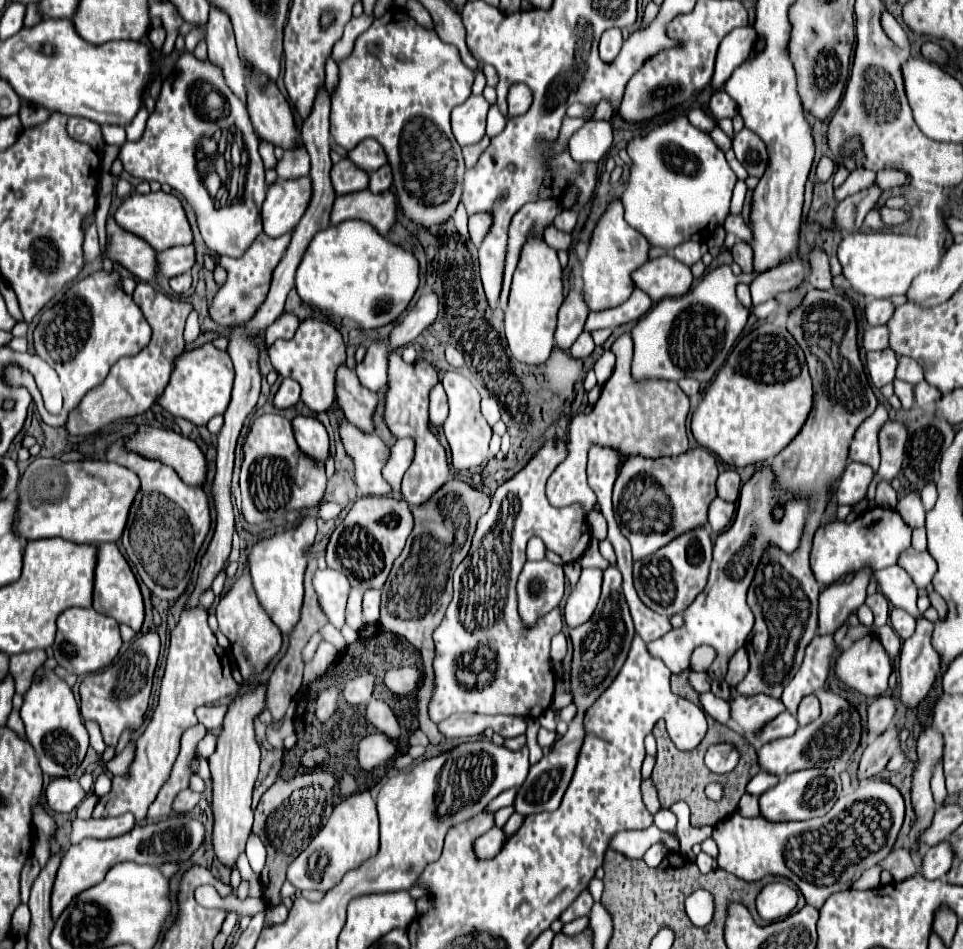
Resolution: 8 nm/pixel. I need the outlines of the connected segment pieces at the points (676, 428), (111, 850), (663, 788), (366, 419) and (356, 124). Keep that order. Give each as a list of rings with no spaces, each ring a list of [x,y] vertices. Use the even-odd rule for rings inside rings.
[[[620,335],[612,351],[616,355],[616,367],[612,377],[604,383],[598,403],[594,405],[590,415],[574,415],[568,431],[568,455],[556,467],[556,471],[548,479],[548,499],[554,507],[582,505],[586,513],[596,505],[596,495],[590,487],[586,487],[586,463],[588,449],[594,445],[616,449],[624,461],[630,457],[676,457],[688,451],[688,433],[686,433],[686,417],[690,411],[690,401],[684,391],[674,381],[646,381],[634,383],[630,375],[630,359],[632,359],[632,339],[630,335]]]
[[[172,815],[164,821],[158,823],[148,823],[148,825],[136,825],[132,831],[114,837],[114,839],[84,839],[78,845],[72,845],[60,863],[60,869],[56,873],[56,881],[52,887],[52,897],[50,897],[50,909],[52,917],[58,919],[58,915],[70,905],[74,895],[86,891],[88,887],[100,883],[100,879],[106,875],[110,867],[122,861],[134,861],[134,863],[148,863],[148,865],[160,865],[166,861],[178,863],[178,861],[188,861],[204,841],[204,825],[196,821],[194,817],[188,815]]]
[[[712,718],[708,720],[708,733],[702,740],[702,743],[694,749],[694,751],[678,751],[674,747],[674,743],[670,741],[668,733],[666,733],[666,727],[664,727],[664,721],[658,721],[654,725],[654,737],[656,737],[656,745],[658,745],[658,755],[656,755],[656,765],[654,765],[654,771],[652,771],[652,783],[656,785],[656,791],[658,791],[658,799],[660,799],[660,805],[662,807],[672,807],[676,801],[686,801],[690,805],[690,819],[692,819],[692,827],[704,827],[704,825],[710,825],[714,827],[716,823],[720,823],[726,815],[732,815],[738,807],[738,801],[740,797],[744,795],[744,787],[746,783],[758,773],[758,763],[754,763],[754,755],[756,755],[756,749],[752,745],[748,745],[744,741],[744,737],[732,729],[728,729],[726,725],[720,725],[720,723],[714,723]],[[716,743],[732,743],[734,747],[740,749],[742,757],[740,757],[740,763],[734,771],[726,773],[726,775],[714,775],[706,769],[706,765],[702,763],[704,759],[704,753],[710,745],[716,745]],[[712,781],[718,781],[722,785],[728,785],[728,793],[722,797],[722,801],[710,801],[704,793],[704,787]]]
[[[342,365],[336,375],[336,399],[346,415],[346,419],[364,433],[374,433],[372,415],[378,407],[380,395],[372,391],[362,391],[358,387],[358,377],[352,369]]]
[[[396,7],[374,19],[372,27],[356,39],[352,55],[340,63],[340,83],[332,97],[330,135],[346,151],[368,137],[376,139],[384,147],[392,167],[392,185],[398,207],[404,217],[428,231],[448,223],[460,203],[466,167],[460,145],[450,131],[450,111],[454,105],[460,105],[470,97],[472,83],[474,71],[462,63],[458,49],[440,41],[434,29],[420,27],[406,11]]]

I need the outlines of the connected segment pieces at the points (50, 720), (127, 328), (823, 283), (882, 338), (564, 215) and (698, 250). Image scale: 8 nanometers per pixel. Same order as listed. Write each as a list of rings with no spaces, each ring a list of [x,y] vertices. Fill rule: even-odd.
[[[38,669],[34,673],[32,685],[24,693],[20,717],[26,727],[26,737],[40,759],[42,771],[50,777],[76,775],[88,749],[88,731],[80,717],[80,708],[72,689],[54,673],[54,669]]]
[[[98,271],[72,287],[52,305],[42,311],[38,325],[32,331],[34,353],[44,359],[60,377],[64,385],[64,409],[60,415],[50,415],[44,409],[42,395],[34,383],[34,377],[21,367],[10,365],[5,369],[4,381],[15,387],[26,387],[34,401],[40,401],[40,417],[50,427],[64,427],[70,407],[76,409],[84,393],[100,385],[110,367],[126,355],[136,355],[150,341],[150,325],[146,323],[142,311],[120,287],[118,273]]]
[[[814,247],[814,251],[810,251],[806,259],[810,263],[810,279],[808,279],[808,283],[814,289],[822,289],[822,291],[832,289],[832,275],[830,275],[830,269],[828,269],[826,253],[820,251],[820,247]]]
[[[886,325],[870,327],[862,335],[862,349],[864,351],[882,351],[888,347],[888,331]]]
[[[562,209],[562,211],[556,215],[554,225],[556,225],[560,231],[570,233],[570,231],[574,229],[574,225],[576,225],[576,217],[578,217],[576,211],[572,211],[572,209]]]
[[[688,241],[688,243],[678,245],[678,247],[672,251],[672,255],[674,255],[678,261],[682,261],[682,263],[686,263],[686,265],[690,267],[690,265],[694,265],[696,261],[700,261],[702,255],[704,255],[706,251],[708,251],[706,243],[700,243],[700,241]]]

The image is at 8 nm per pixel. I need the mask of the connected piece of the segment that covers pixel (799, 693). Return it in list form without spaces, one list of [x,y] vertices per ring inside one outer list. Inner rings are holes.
[[[828,635],[826,639],[814,637],[810,641],[810,645],[806,647],[802,667],[782,693],[782,703],[788,713],[796,715],[800,699],[824,687],[824,681],[832,671],[834,655],[836,655],[836,645],[832,641],[832,635]]]

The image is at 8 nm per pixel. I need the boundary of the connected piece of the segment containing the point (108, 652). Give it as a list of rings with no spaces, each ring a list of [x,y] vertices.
[[[70,607],[64,613],[60,613],[56,625],[58,625],[58,631],[56,631],[56,641],[52,645],[52,651],[58,665],[66,667],[68,673],[88,675],[88,673],[102,671],[112,663],[112,659],[118,655],[122,647],[118,623],[112,617],[96,613],[94,609]]]

